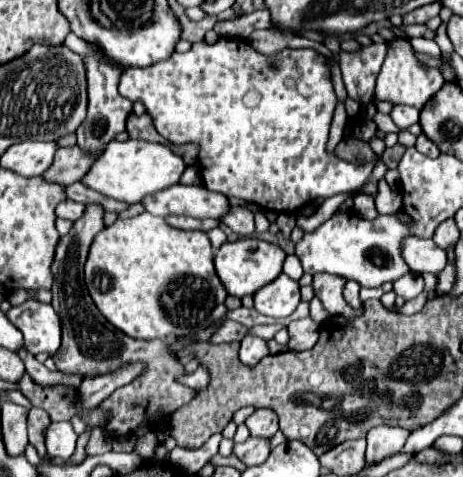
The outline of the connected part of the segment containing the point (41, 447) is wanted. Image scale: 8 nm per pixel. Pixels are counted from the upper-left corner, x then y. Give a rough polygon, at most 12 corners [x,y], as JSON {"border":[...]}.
{"border":[[31,408],[27,416],[29,444],[47,456],[43,430],[51,424],[47,412]]}

